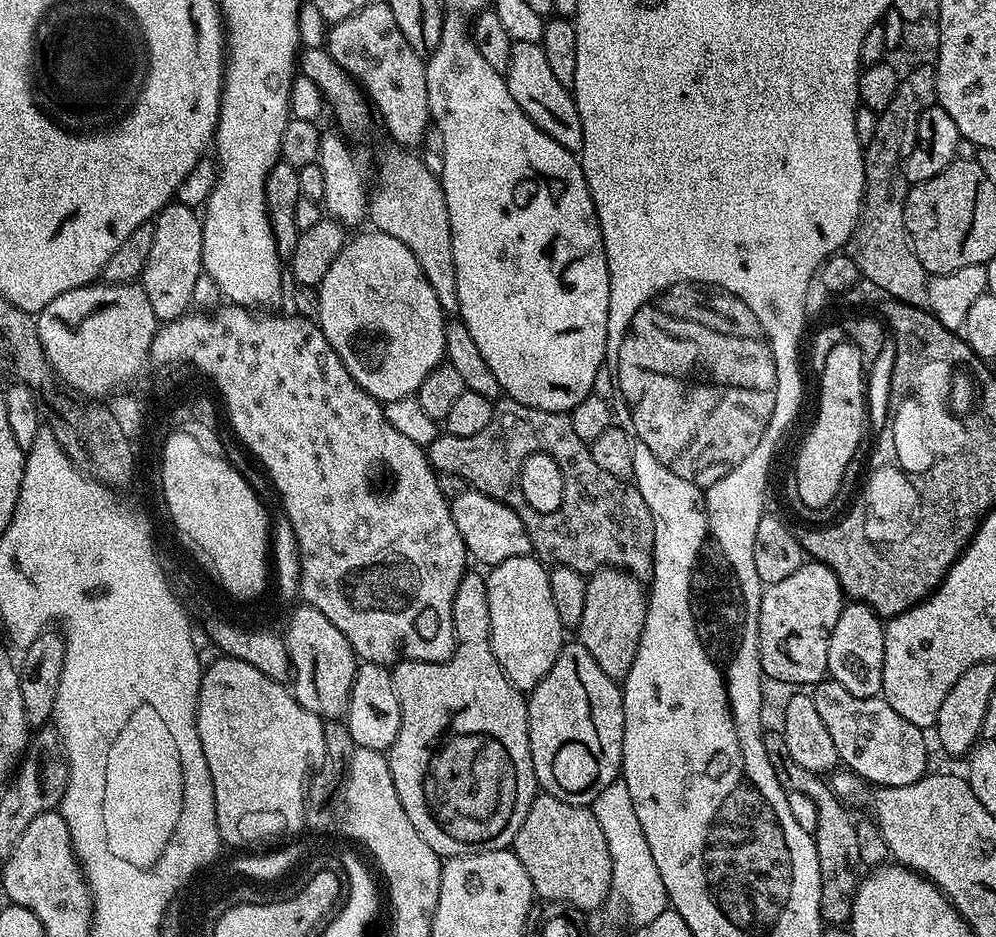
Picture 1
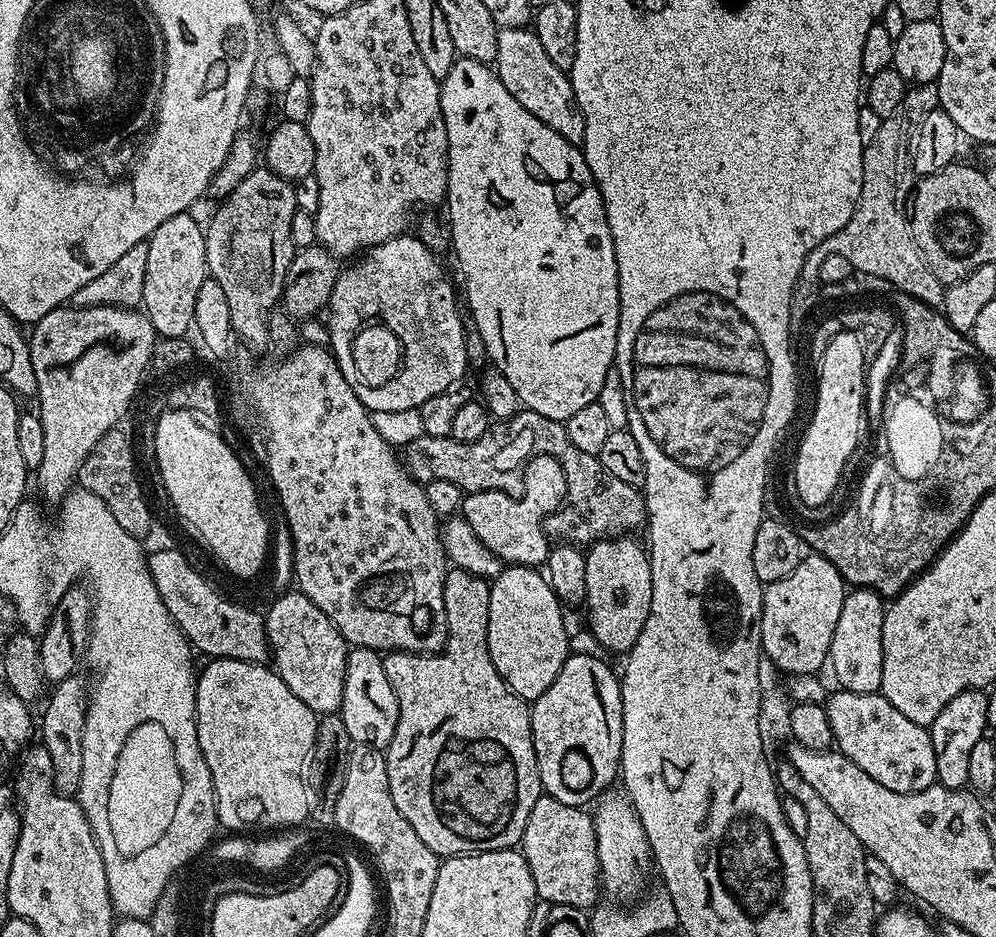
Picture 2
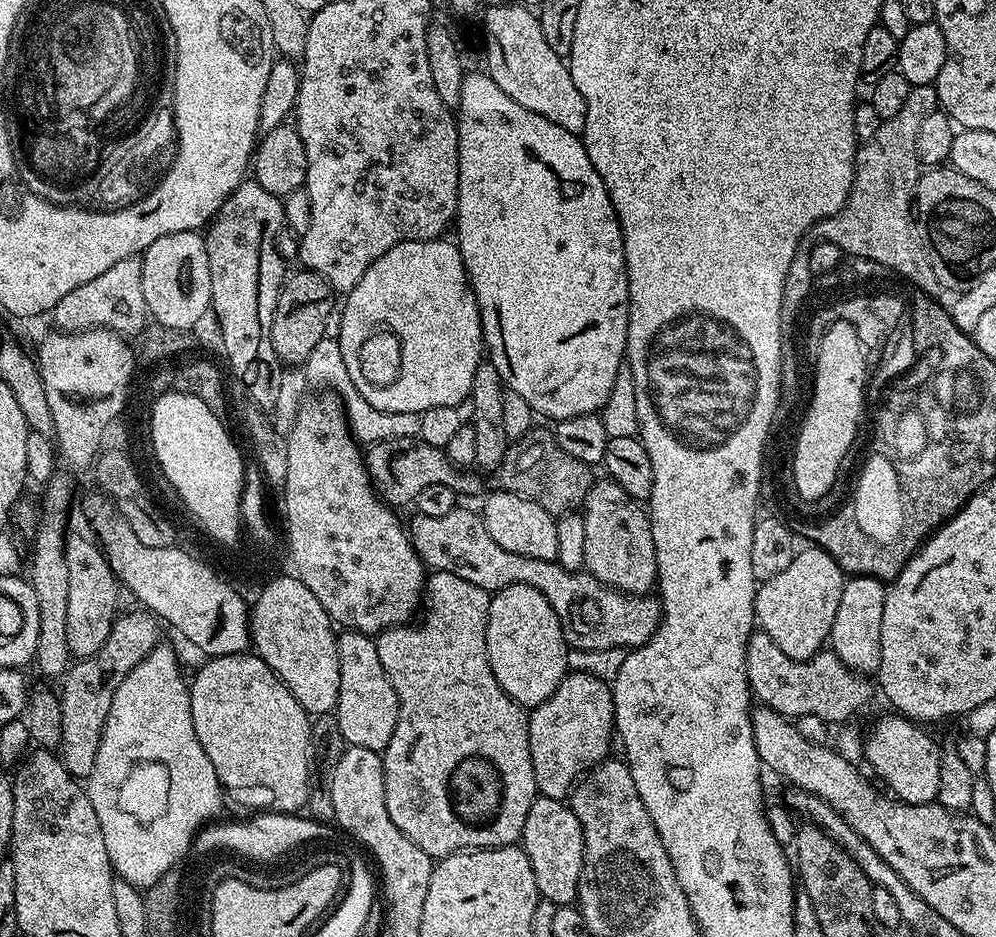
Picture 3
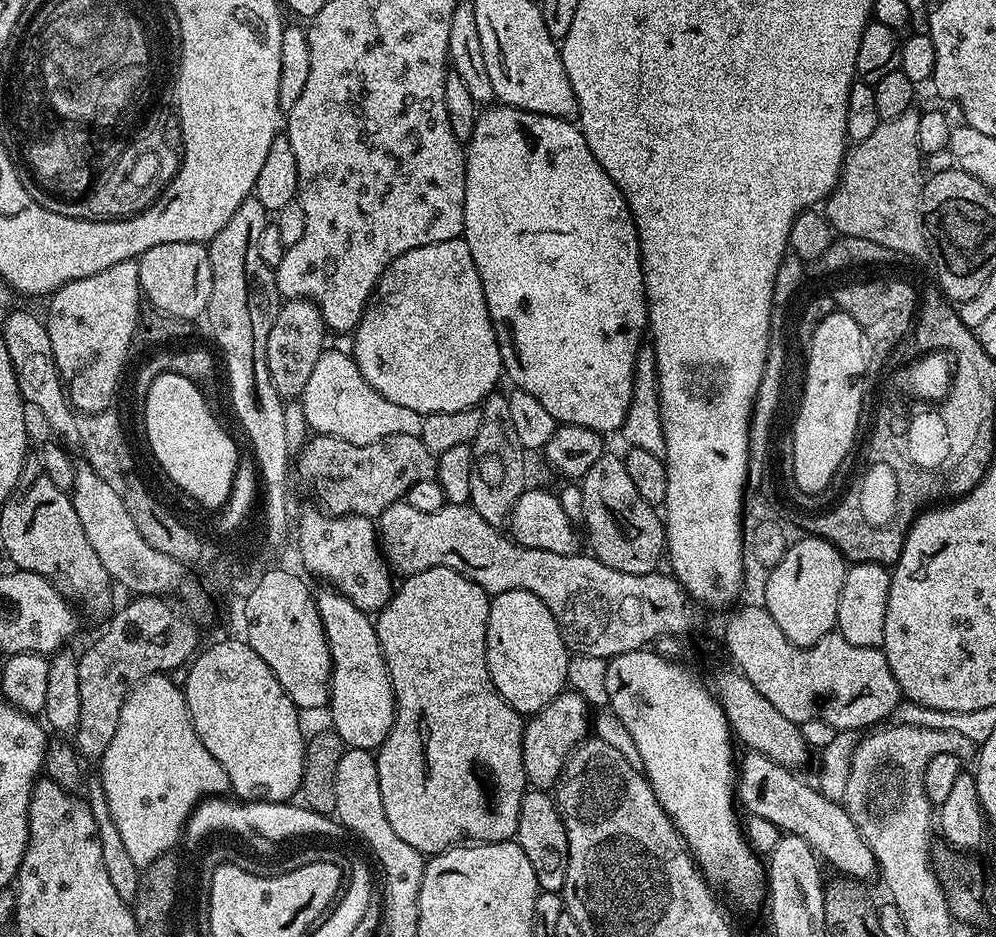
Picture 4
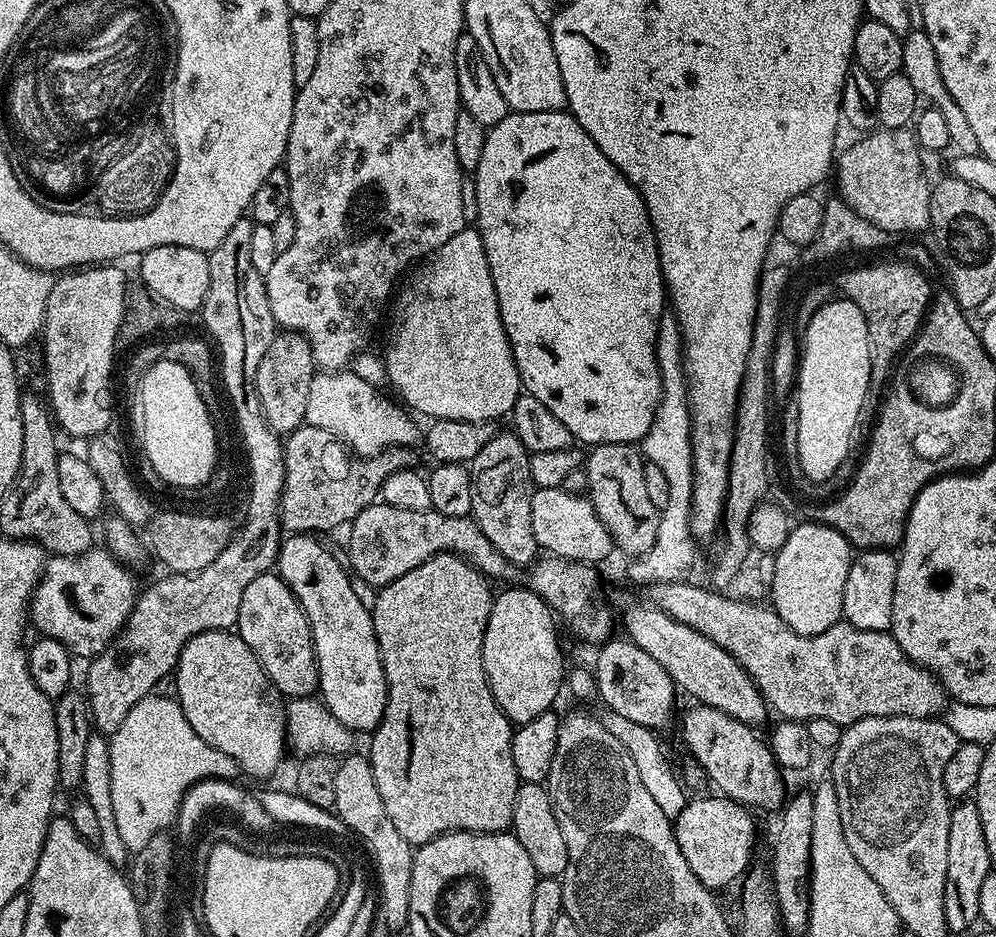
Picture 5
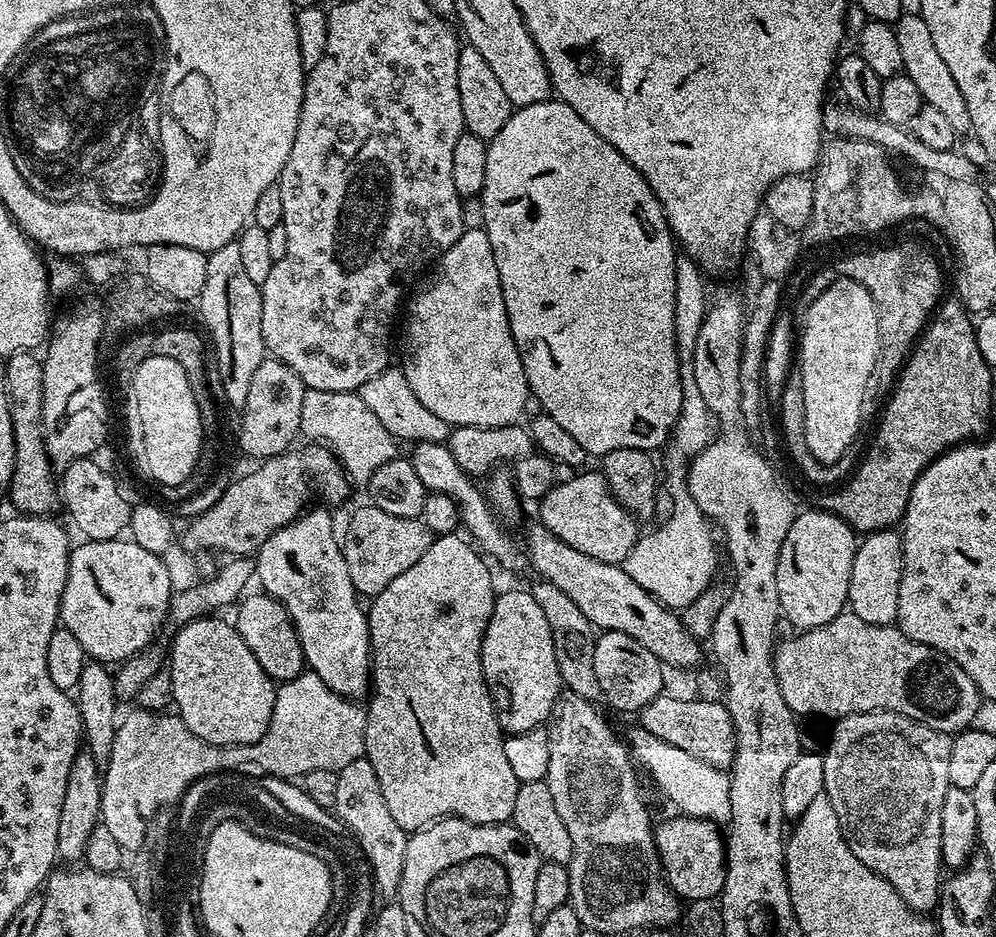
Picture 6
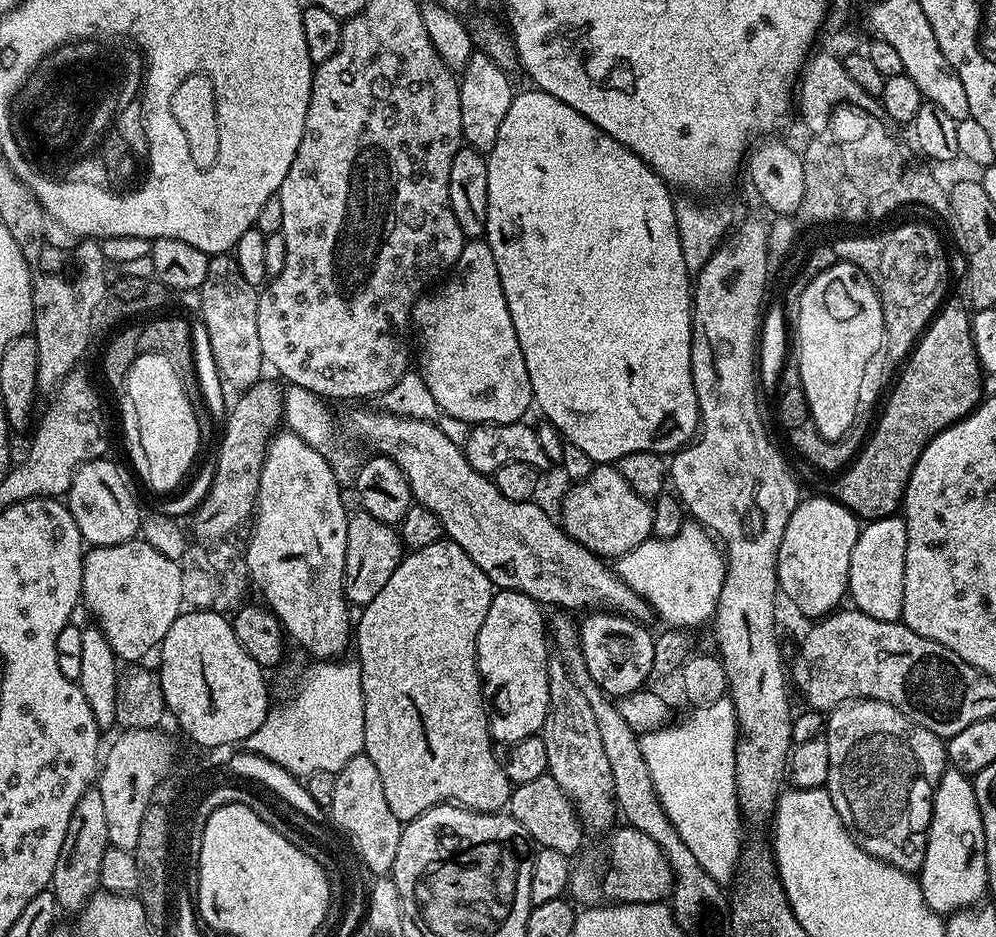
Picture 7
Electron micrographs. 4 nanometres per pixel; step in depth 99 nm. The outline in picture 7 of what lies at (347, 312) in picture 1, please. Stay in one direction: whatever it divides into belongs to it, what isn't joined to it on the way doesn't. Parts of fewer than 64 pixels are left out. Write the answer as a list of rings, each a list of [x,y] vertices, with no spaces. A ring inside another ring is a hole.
[[[469,239],[446,279],[448,281],[437,292],[429,291],[421,295],[412,307],[411,323],[420,339],[418,371],[426,382],[426,390],[430,390],[430,395],[434,402],[438,402],[443,415],[458,418],[469,426],[523,421],[527,417],[524,415],[528,407],[531,409],[534,404],[530,374],[526,370],[526,358],[522,358],[522,346],[518,346],[518,334],[514,334],[514,322],[506,306],[502,278],[498,278],[494,250],[490,250],[487,239]]]

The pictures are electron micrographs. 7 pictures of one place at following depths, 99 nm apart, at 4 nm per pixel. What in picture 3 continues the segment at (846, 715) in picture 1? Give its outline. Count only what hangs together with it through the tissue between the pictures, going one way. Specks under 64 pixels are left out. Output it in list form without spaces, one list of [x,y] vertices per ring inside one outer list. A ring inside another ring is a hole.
[[[899,714],[884,716],[872,728],[872,733],[866,736],[862,744],[862,756],[868,764],[884,779],[888,786],[887,791],[897,800],[902,800],[906,804],[931,804],[936,800],[938,794],[938,778],[941,777],[940,753],[941,745],[936,745],[927,736],[925,729],[921,725],[909,720]]]

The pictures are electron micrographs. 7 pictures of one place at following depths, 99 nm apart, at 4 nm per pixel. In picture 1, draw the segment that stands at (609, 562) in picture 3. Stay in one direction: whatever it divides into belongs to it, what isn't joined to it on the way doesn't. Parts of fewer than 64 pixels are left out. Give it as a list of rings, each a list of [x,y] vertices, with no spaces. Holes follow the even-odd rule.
[[[599,568],[587,577],[585,590],[578,642],[594,654],[594,662],[598,662],[611,680],[623,682],[630,674],[630,666],[634,666],[642,626],[646,622],[648,598],[645,585],[622,568]]]

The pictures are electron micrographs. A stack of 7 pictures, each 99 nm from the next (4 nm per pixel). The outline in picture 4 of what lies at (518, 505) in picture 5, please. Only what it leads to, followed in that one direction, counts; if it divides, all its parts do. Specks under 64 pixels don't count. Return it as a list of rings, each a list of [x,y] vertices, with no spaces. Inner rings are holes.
[[[492,393],[480,406],[481,429],[471,442],[474,469],[471,475],[470,506],[478,510],[482,518],[491,524],[503,525],[503,520],[512,513],[512,508],[521,494],[526,491],[526,449],[522,446],[511,419],[507,395]]]

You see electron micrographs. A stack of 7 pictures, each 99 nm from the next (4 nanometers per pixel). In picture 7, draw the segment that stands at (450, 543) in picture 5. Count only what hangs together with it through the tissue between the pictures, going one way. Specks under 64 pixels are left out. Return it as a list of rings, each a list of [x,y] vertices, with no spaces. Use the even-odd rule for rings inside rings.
[[[356,510],[349,515],[346,530],[346,566],[344,567],[344,596],[349,605],[363,606],[372,601],[382,586],[390,582],[390,574],[404,559],[406,549],[400,533],[391,524],[383,524],[366,511]]]

